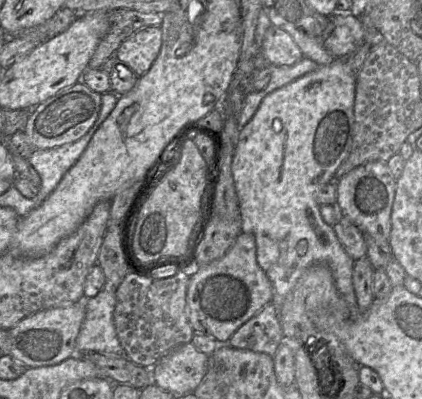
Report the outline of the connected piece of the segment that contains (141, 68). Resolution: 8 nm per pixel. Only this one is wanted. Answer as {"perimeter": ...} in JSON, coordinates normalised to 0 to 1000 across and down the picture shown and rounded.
{"perimeter":[[[379,65],[346,68],[301,95],[270,140],[332,193],[355,175],[379,130],[382,110]]]}

